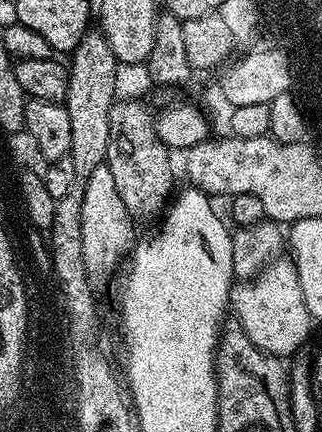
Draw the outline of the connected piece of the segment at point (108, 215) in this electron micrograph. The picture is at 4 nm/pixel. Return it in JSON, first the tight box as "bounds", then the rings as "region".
{"bounds":[82,166,135,281],"region":[[[104,166],[97,168],[88,179],[82,208],[83,262],[94,281],[107,279],[116,270],[117,263],[121,259],[122,263],[130,255],[135,243],[133,224],[134,217],[130,216],[127,206],[123,206],[123,198],[119,198],[119,189],[115,187],[111,170]]]}

